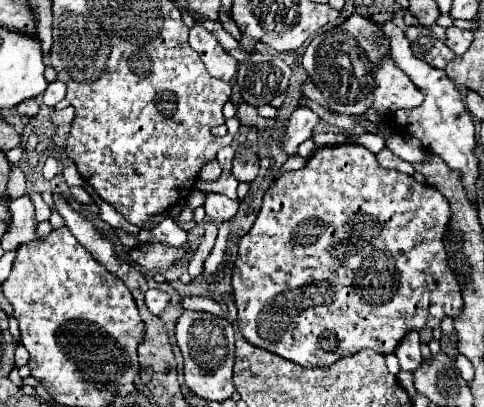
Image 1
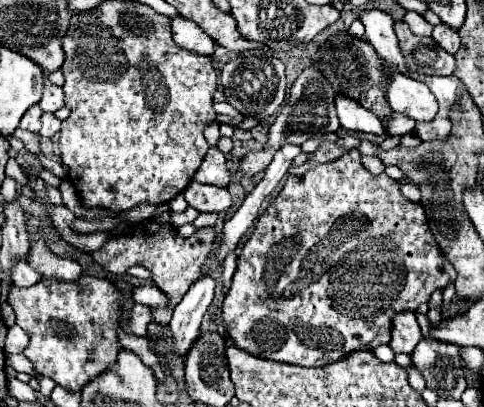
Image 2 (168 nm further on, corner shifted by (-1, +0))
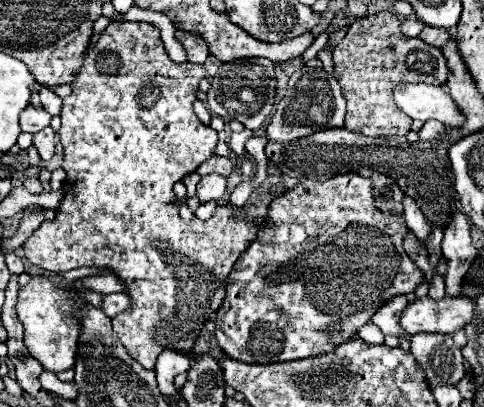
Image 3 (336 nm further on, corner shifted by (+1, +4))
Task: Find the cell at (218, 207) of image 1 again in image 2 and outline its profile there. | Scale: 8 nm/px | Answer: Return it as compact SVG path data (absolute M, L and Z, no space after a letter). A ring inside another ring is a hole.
M192 181L184 189L184 199L188 201L190 207L198 209L200 213L220 213L232 205L228 189L216 185L202 185L198 181Z

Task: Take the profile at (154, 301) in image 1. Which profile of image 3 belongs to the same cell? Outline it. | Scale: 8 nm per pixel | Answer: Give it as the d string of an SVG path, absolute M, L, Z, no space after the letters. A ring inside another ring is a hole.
M110 293L110 295L102 297L102 311L108 317L114 317L114 315L126 311L128 305L130 305L130 297L126 297L124 293Z

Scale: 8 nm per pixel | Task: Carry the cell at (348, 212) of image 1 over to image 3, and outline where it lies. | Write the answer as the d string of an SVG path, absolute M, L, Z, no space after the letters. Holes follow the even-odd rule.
M358 173L336 175L328 181L304 179L294 189L286 191L276 201L272 201L272 205L268 209L268 217L266 217L264 225L260 227L256 243L252 243L250 249L240 255L240 259L236 261L236 265L230 273L224 305L216 313L216 341L218 341L220 349L230 359L236 359L242 363L278 363L278 361L304 359L304 357L314 357L314 355L322 355L322 353L332 351L342 341L350 339L360 329L360 325L366 325L370 321L372 313L376 313L376 309L380 305L384 305L384 301L392 299L394 295L412 293L422 283L422 271L414 265L414 261L406 255L406 251L402 247L402 239L406 237L406 233L408 233L408 227L404 223L404 215L388 215L388 213L380 213L378 209L374 209L372 181L360 177Z

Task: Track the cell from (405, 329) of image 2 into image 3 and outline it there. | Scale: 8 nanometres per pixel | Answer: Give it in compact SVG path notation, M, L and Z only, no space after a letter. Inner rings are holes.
M404 295L388 299L388 301L374 313L372 323L378 325L384 335L398 335L398 333L400 333L398 317L400 317L400 313L404 311L404 305L408 305L408 301L406 301Z

